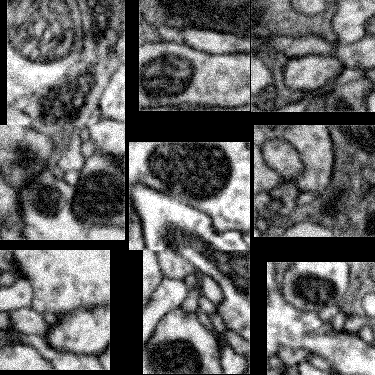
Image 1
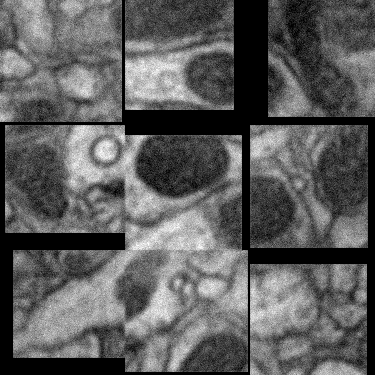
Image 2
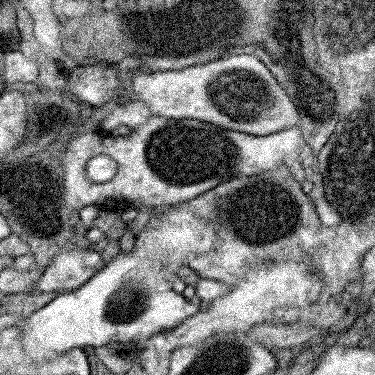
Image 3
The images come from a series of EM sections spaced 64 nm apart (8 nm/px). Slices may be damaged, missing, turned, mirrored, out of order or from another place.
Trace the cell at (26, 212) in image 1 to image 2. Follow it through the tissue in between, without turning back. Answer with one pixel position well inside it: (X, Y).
(266, 305)

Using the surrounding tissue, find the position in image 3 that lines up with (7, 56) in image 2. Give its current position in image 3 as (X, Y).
(11, 60)

